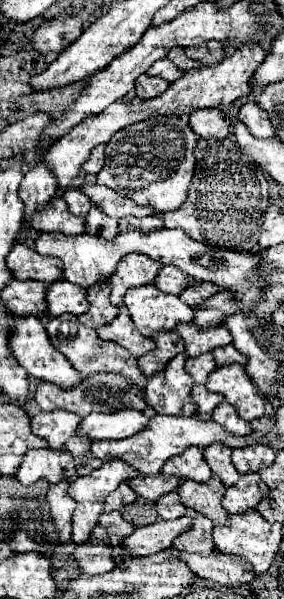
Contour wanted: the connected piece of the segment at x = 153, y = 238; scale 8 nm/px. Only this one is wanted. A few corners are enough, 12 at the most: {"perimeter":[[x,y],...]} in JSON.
{"perimeter":[[183,229],[41,233],[39,255],[63,261],[81,287],[109,281],[143,253],[259,303],[255,253],[207,247]]}

